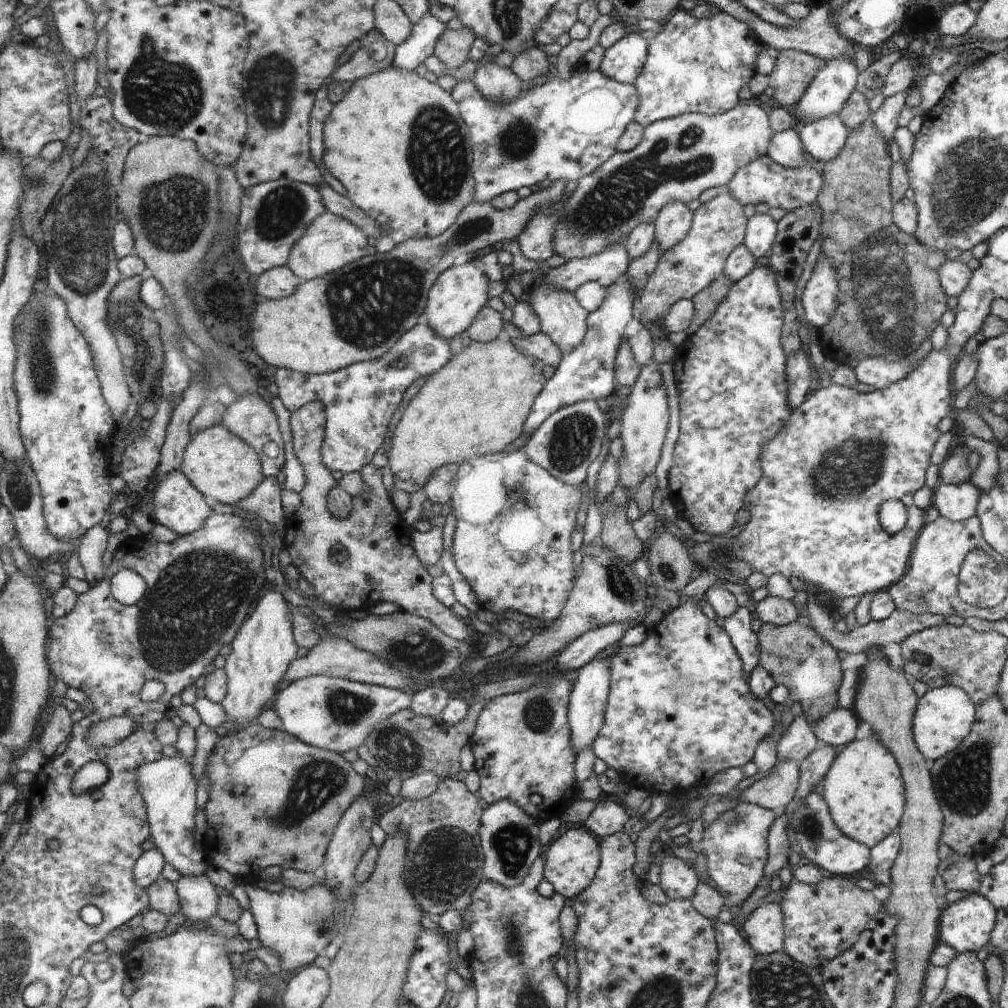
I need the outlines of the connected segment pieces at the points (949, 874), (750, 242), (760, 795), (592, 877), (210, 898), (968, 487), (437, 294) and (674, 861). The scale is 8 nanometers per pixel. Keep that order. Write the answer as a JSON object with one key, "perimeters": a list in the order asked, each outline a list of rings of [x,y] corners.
{"perimeters":[[[[970,858],[948,865],[941,876],[947,891],[973,893],[978,893],[982,878],[976,869],[975,861]]],[[[754,214],[748,218],[747,240],[743,245],[755,259],[767,256],[774,244],[777,222],[768,214]]],[[[794,760],[777,762],[774,772],[742,791],[738,801],[752,803],[775,812],[788,806],[793,800],[799,782],[799,763]]],[[[584,828],[570,829],[556,841],[547,846],[547,880],[553,884],[556,892],[563,894],[566,898],[579,897],[586,892],[594,881],[597,879],[599,868],[603,861],[602,854],[603,845],[600,840],[584,830]]],[[[207,872],[198,876],[184,874],[176,883],[184,906],[182,910],[190,922],[208,923],[219,914],[219,887],[210,880]]],[[[969,481],[956,485],[939,482],[933,490],[930,504],[944,518],[952,522],[962,522],[976,514],[979,498],[979,488]]],[[[472,260],[465,265],[456,265],[448,269],[434,285],[431,299],[424,314],[424,322],[430,324],[442,338],[452,340],[458,334],[469,331],[474,320],[479,317],[490,300],[490,276],[484,272],[479,261]]],[[[667,856],[661,863],[661,887],[671,900],[692,900],[699,886],[693,867],[680,857]]]]}

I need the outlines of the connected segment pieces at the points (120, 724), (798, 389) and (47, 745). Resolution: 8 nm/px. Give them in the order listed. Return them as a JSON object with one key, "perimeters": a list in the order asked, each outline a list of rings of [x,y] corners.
{"perimeters":[[[[130,717],[110,718],[110,720],[102,720],[102,722],[94,724],[88,740],[94,746],[114,748],[120,744],[120,740],[130,738],[136,728],[140,728],[140,724],[135,724]]],[[[798,348],[787,357],[786,383],[788,384],[788,406],[795,409],[800,406],[808,396],[808,390],[814,371],[810,368],[808,356],[803,348]]],[[[62,702],[56,706],[51,720],[41,730],[41,751],[48,758],[56,757],[58,746],[63,742],[69,742],[73,736],[75,723],[72,713],[68,711],[69,703]]]]}

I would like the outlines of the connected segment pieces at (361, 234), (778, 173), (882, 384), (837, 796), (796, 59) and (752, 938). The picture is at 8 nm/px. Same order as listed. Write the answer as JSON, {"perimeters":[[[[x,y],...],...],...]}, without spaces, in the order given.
{"perimeters":[[[[328,211],[312,224],[310,230],[304,233],[295,249],[292,250],[292,258],[287,265],[296,274],[311,281],[328,276],[328,274],[334,274],[345,266],[366,258],[369,255],[368,246],[370,246],[370,238],[360,226],[356,226],[355,222],[350,222],[347,218],[342,218],[342,216]]],[[[766,155],[740,169],[727,185],[729,193],[739,199],[744,206],[763,203],[769,208],[781,208],[786,212],[792,212],[816,203],[823,182],[823,173],[812,168],[809,163],[802,164],[800,168],[791,169],[780,166]]],[[[874,356],[874,358],[864,358],[853,369],[857,382],[872,386],[878,391],[906,378],[916,366],[918,366],[918,362],[910,360],[910,357],[888,362],[884,358]]],[[[854,739],[846,746],[837,748],[836,758],[821,784],[823,799],[838,830],[869,849],[892,834],[900,824],[906,804],[905,784],[896,759],[879,739]]],[[[792,49],[780,50],[774,70],[768,75],[769,86],[774,90],[773,98],[779,106],[794,106],[822,66],[824,60],[812,54]]],[[[766,903],[756,908],[741,926],[741,932],[744,931],[747,941],[757,954],[768,956],[782,951],[784,920],[778,903]]]]}

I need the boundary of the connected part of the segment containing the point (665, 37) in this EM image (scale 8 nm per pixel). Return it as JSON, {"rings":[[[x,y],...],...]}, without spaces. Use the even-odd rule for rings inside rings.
{"rings":[[[716,10],[712,16],[699,19],[692,16],[691,11],[676,11],[664,30],[655,36],[651,43],[651,54],[647,68],[636,80],[643,98],[637,121],[644,126],[652,126],[655,122],[670,120],[688,113],[700,113],[716,116],[724,114],[738,106],[742,99],[738,92],[750,85],[756,74],[756,56],[762,52],[763,43],[758,34],[742,19],[734,15]]]}

